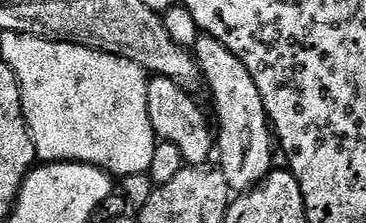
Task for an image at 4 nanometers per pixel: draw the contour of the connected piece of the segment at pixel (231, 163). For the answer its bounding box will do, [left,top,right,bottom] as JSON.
[192,35,276,194]

